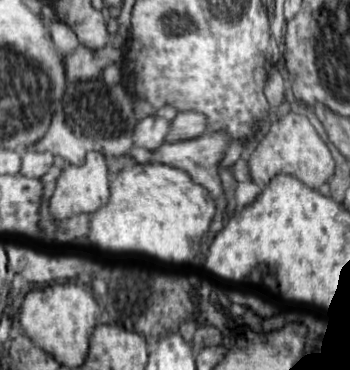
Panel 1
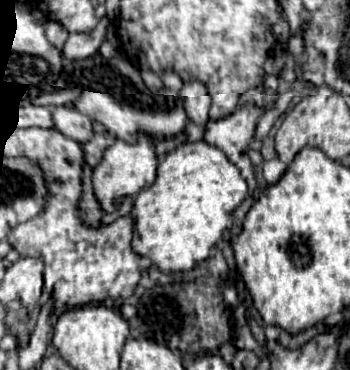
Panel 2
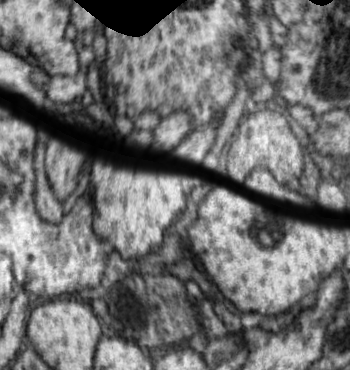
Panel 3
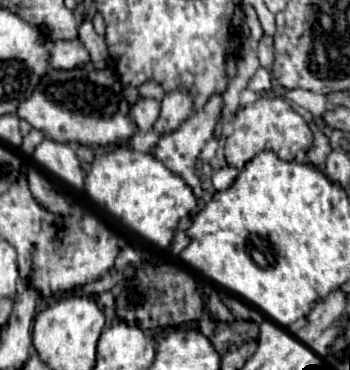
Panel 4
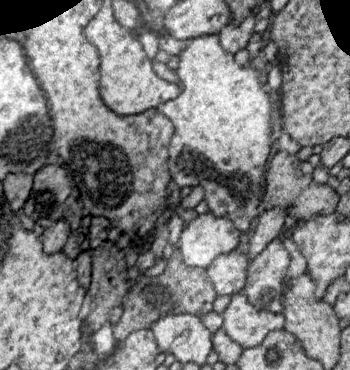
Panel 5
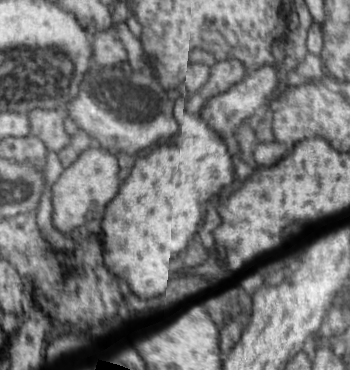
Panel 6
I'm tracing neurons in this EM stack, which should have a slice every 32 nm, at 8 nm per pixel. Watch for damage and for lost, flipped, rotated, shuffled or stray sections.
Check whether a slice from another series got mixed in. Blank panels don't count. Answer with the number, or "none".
5

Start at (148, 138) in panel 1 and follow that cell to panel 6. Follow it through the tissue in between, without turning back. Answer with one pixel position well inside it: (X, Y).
(194, 77)

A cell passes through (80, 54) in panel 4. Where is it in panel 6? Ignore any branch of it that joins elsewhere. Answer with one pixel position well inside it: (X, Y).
(107, 49)

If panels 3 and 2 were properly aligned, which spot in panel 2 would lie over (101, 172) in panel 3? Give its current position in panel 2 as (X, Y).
(144, 210)

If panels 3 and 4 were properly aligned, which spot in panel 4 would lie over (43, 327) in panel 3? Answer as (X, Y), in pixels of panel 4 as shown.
(47, 334)

